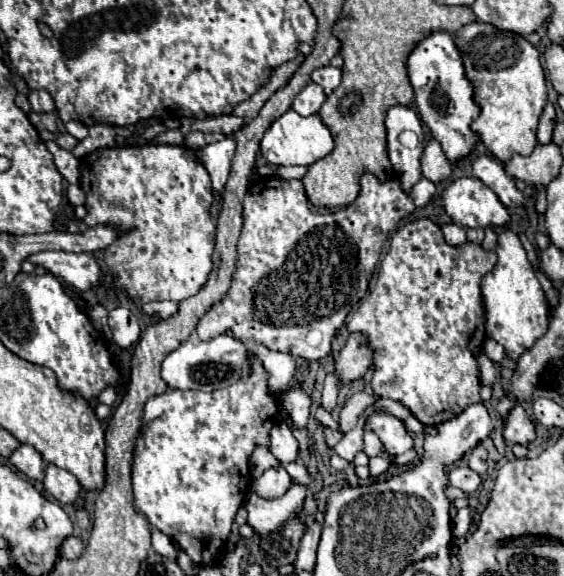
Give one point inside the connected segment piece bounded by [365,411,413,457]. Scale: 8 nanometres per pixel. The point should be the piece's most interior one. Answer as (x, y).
(391, 431)

